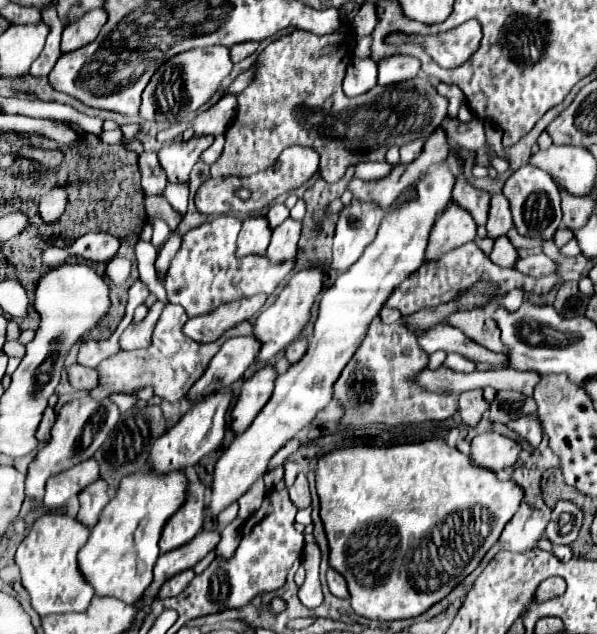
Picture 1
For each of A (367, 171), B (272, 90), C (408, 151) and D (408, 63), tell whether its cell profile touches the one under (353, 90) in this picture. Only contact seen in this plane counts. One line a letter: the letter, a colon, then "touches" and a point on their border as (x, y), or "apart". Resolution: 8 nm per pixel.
A: apart
B: touches (343, 80)
C: apart
D: touches (377, 72)

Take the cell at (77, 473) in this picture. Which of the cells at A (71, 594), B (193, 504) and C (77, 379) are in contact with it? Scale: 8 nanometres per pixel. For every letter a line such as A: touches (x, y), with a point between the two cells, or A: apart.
A: touches (54, 509)
B: apart
C: apart

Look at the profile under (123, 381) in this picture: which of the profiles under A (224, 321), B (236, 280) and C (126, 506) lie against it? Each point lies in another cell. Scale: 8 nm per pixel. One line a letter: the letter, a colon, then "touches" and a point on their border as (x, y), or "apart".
A: touches (213, 340)
B: touches (181, 307)
C: apart

